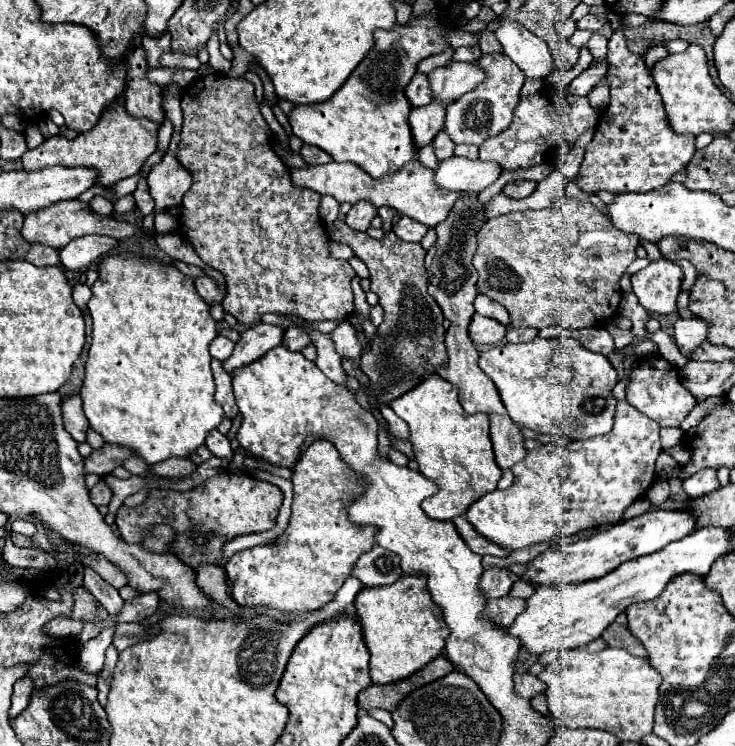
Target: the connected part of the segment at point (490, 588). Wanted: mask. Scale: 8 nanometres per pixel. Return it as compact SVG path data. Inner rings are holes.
M486 569L480 577L478 587L482 589L486 599L498 599L498 597L508 595L512 583L514 581L506 569Z

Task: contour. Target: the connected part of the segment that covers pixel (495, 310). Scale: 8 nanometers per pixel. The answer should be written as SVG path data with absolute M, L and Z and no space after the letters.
M478 293L476 299L474 299L474 307L476 307L476 313L484 315L484 317L492 317L492 319L498 319L500 323L504 323L506 327L510 325L510 319L508 319L508 311L496 303L494 299L488 299L484 293Z

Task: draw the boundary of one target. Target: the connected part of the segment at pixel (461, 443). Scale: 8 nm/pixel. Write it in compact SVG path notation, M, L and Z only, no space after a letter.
M436 373L426 375L414 391L394 399L390 407L410 427L410 443L414 447L420 473L426 479L432 479L432 483L438 483L438 493L422 501L422 509L428 517L450 521L452 517L464 515L474 501L496 489L502 471L494 461L488 415L466 413L452 383L444 381Z

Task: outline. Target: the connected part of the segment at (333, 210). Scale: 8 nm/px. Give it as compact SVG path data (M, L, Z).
M324 195L322 197L322 205L320 205L320 217L326 225L334 223L338 219L338 201L334 197Z

